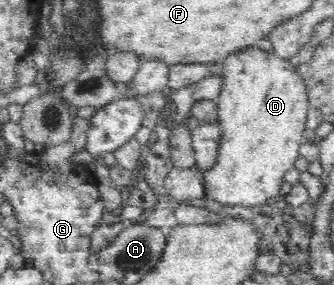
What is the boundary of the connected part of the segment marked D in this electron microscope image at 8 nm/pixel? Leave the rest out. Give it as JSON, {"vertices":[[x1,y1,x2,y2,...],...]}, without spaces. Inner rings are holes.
{"vertices":[[256,45,235,51,223,62,221,92,218,95,218,119,221,126,218,164,204,174,205,200,211,199,230,207,254,208,267,205,267,200,278,196,287,171,295,169,300,156,302,133,306,131,310,96,308,86,298,65,272,51]]}

